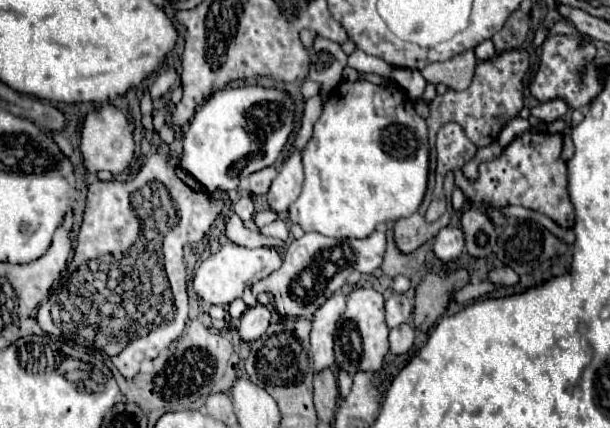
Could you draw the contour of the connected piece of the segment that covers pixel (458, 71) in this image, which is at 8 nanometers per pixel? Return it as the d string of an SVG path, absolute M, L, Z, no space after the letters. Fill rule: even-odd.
M466 49L446 63L430 63L428 67L422 69L422 75L430 83L436 85L444 83L454 91L464 91L474 77L474 69L476 69L474 49Z

